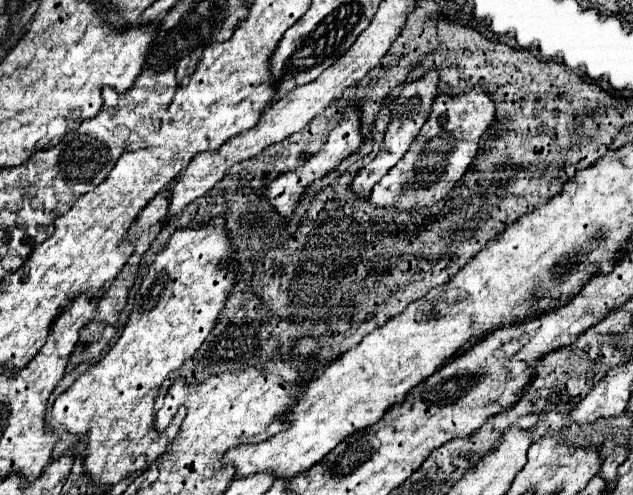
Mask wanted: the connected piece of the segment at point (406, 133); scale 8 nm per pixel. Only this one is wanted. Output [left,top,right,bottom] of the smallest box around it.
[351,70,439,194]

